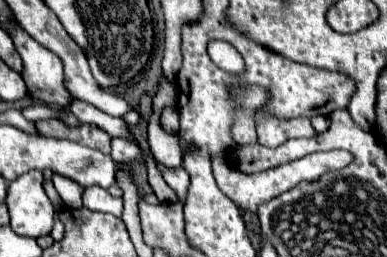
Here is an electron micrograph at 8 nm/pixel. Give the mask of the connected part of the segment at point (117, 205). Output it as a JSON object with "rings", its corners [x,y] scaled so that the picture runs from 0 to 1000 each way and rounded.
{"rings":[[[233,724],[217,739],[217,802],[243,809],[253,825],[279,825],[295,840],[315,840],[315,770],[284,763],[269,732],[258,724]]]}

